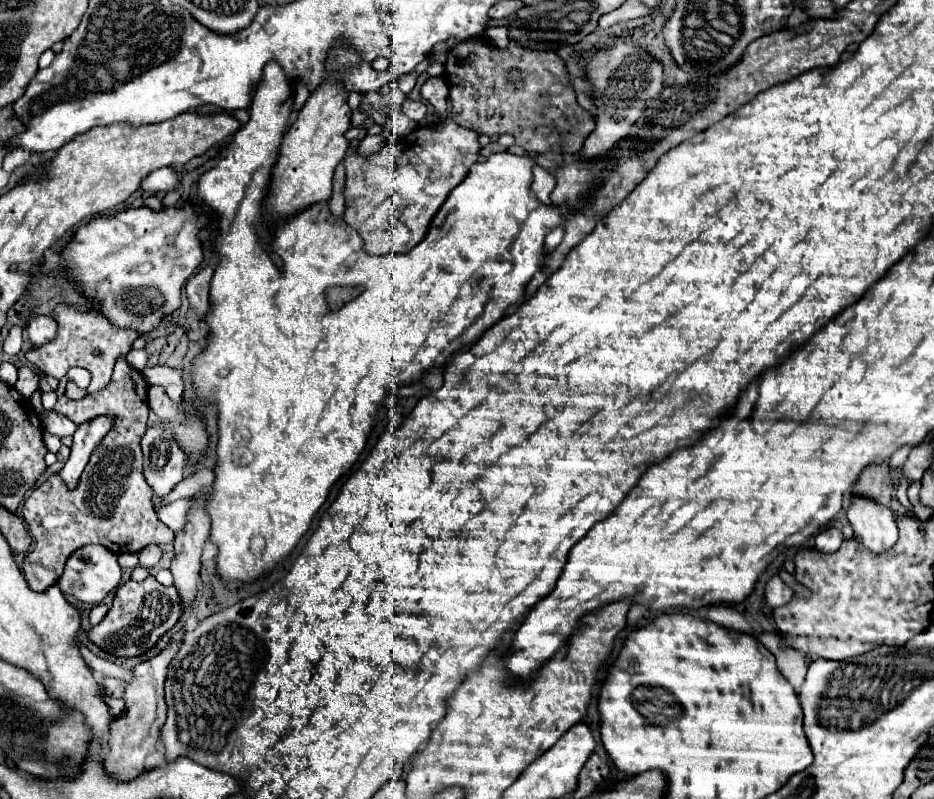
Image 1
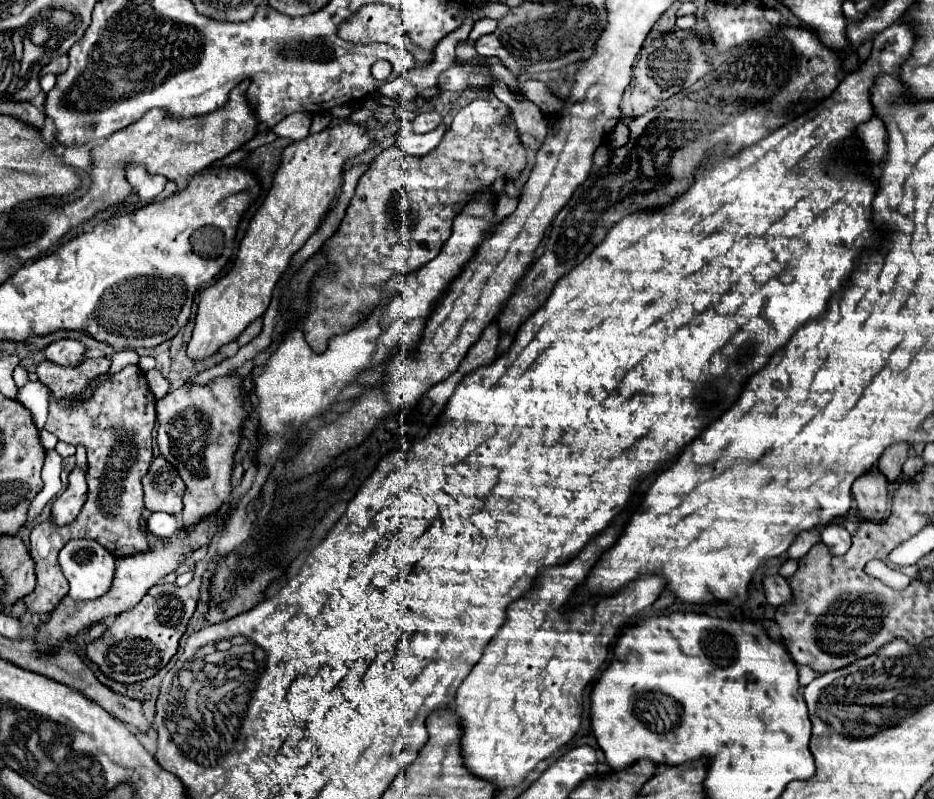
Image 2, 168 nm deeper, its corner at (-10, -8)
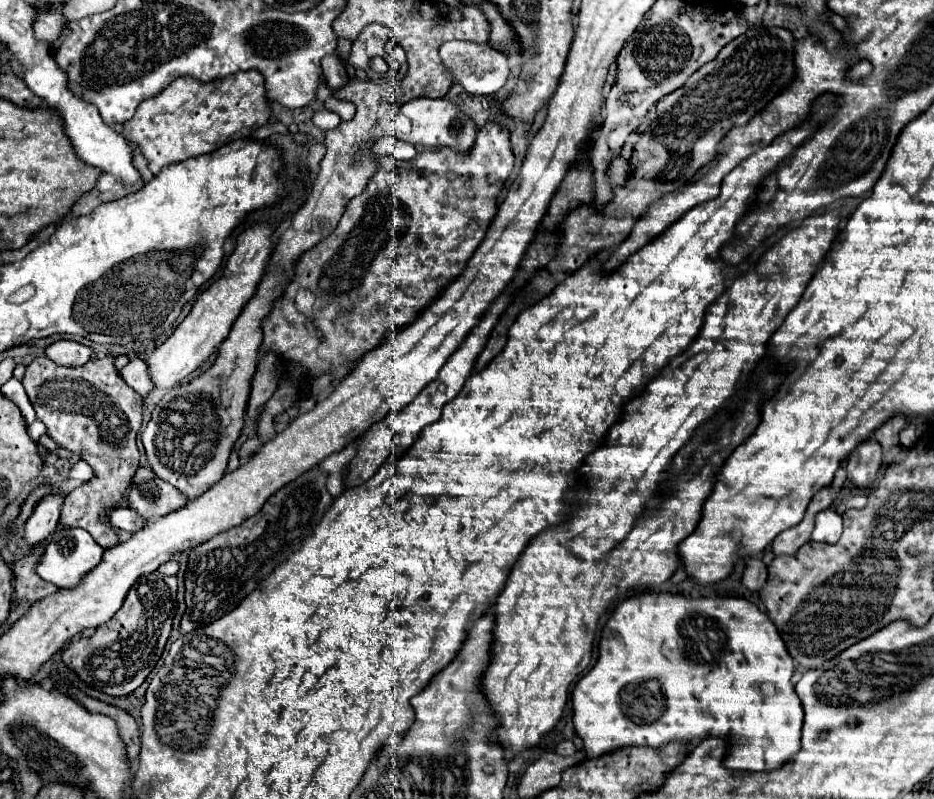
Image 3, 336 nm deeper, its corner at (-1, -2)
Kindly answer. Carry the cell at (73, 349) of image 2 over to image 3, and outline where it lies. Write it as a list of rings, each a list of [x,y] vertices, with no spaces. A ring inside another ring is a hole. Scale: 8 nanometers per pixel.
[[[61,339],[61,341],[55,341],[51,343],[47,349],[45,349],[45,355],[59,363],[59,365],[67,365],[67,367],[77,367],[77,365],[83,365],[91,359],[93,351],[91,347],[87,345],[81,345],[77,341],[67,341],[67,339]]]

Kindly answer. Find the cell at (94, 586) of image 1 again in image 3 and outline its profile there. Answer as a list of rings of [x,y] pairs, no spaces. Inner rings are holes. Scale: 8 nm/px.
[[[57,529],[51,535],[51,543],[47,543],[47,551],[37,565],[37,573],[41,579],[57,585],[57,587],[69,587],[75,589],[75,585],[81,583],[81,579],[93,571],[103,557],[103,547],[95,543],[95,539],[85,529]]]

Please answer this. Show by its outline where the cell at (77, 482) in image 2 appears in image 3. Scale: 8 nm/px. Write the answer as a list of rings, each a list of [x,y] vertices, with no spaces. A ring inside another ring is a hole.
[[[53,489],[37,503],[33,515],[25,523],[25,539],[29,541],[29,545],[35,545],[47,539],[55,531],[61,517],[63,499],[65,499],[65,493],[61,489]]]

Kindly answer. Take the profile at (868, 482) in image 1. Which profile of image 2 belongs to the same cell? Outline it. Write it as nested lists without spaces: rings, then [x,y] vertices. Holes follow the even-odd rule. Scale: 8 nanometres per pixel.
[[[896,443],[896,445],[890,445],[882,457],[878,459],[878,467],[882,469],[882,473],[890,479],[890,481],[896,481],[902,473],[902,463],[906,461],[908,457],[908,443]]]

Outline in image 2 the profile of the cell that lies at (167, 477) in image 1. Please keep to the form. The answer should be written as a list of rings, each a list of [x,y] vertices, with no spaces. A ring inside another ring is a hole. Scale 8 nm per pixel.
[[[156,457],[142,479],[144,483],[144,507],[148,511],[164,511],[178,515],[182,513],[184,483],[180,481],[176,469],[168,465],[162,457]]]

